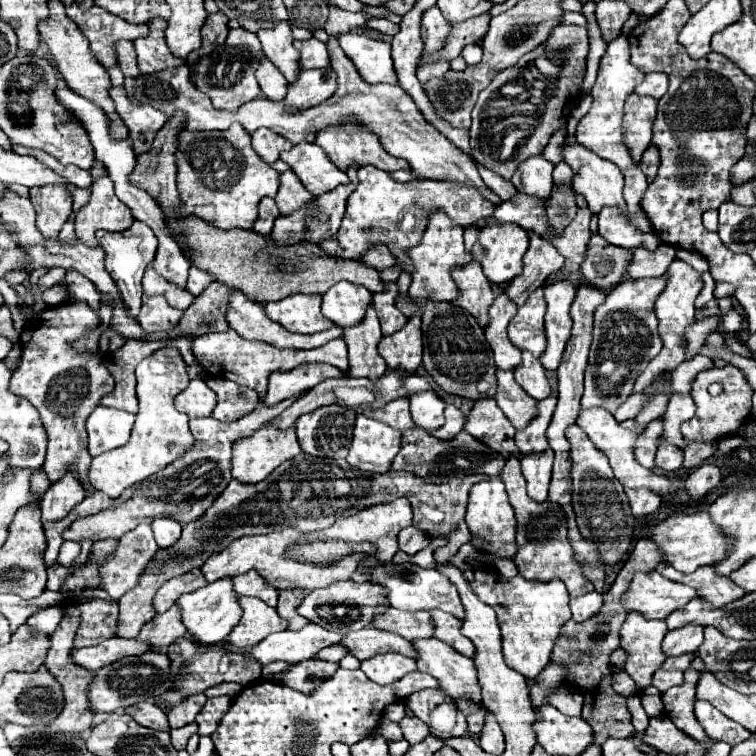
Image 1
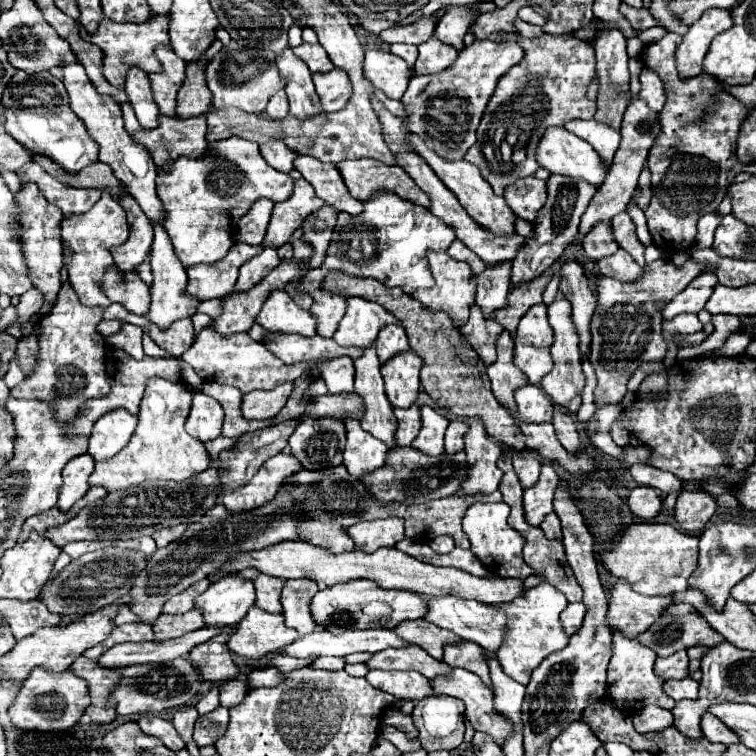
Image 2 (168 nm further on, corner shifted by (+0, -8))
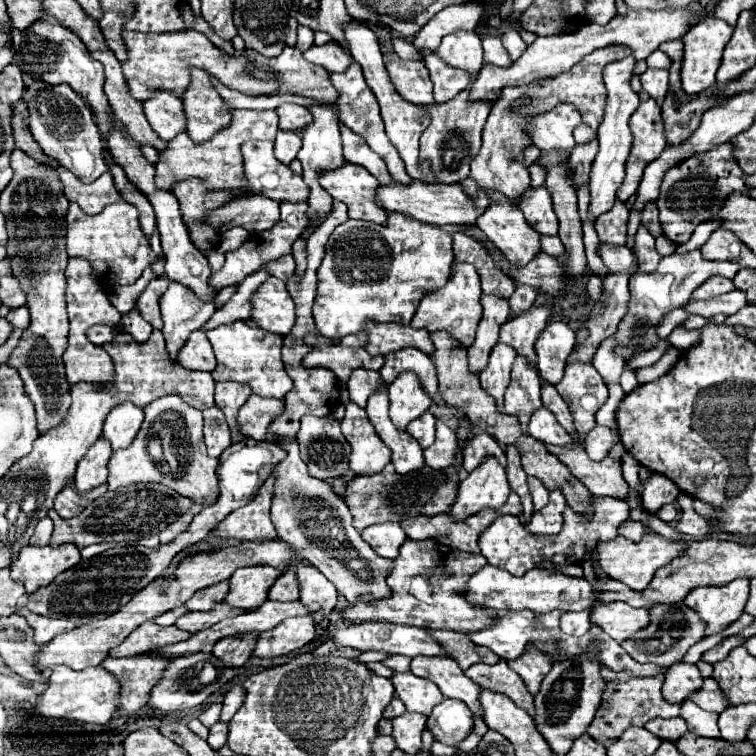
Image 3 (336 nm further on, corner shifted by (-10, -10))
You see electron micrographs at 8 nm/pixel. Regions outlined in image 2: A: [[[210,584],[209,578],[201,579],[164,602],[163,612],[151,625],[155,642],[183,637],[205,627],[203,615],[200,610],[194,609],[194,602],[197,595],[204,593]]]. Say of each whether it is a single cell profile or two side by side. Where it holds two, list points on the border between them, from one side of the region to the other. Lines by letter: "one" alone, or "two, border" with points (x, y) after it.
A: two, border (193, 609), (181, 613), (162, 612)

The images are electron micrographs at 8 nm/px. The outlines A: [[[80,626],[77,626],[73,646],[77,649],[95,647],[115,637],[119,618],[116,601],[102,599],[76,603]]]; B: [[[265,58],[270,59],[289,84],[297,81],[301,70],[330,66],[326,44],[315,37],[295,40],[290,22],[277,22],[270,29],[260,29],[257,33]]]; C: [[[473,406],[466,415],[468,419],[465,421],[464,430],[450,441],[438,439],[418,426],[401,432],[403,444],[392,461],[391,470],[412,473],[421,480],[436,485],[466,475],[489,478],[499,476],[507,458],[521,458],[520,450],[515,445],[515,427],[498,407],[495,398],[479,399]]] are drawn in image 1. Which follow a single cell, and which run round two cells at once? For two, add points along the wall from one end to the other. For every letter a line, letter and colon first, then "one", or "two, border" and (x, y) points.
A: one
B: two, border (295, 40), (292, 43), (300, 53), (299, 64), (301, 69)
C: two, border (463, 430), (494, 449), (505, 459)

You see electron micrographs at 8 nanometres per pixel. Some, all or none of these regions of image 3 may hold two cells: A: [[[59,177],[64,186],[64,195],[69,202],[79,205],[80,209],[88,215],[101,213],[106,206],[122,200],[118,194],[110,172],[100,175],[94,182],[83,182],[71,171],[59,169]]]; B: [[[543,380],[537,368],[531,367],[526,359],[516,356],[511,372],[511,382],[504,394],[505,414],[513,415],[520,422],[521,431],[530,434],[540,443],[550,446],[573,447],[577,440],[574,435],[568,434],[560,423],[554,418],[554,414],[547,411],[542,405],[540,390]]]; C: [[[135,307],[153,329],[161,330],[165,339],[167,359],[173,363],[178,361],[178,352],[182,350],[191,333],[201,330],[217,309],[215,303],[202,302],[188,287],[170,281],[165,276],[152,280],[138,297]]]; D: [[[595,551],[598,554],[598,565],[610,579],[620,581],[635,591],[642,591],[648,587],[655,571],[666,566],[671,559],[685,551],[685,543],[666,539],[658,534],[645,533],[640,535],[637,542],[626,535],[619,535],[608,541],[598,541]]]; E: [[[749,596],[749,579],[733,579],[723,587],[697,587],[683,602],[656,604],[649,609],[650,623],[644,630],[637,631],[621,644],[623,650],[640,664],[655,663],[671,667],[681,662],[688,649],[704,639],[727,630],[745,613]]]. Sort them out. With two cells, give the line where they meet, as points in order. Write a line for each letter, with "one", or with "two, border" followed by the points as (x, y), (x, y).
A: one
B: two, border (542, 405), (529, 419), (527, 424), (528, 433)
C: two, border (171, 281), (160, 300), (161, 330)
D: one
E: two, border (683, 601), (698, 615), (705, 625), (705, 635)

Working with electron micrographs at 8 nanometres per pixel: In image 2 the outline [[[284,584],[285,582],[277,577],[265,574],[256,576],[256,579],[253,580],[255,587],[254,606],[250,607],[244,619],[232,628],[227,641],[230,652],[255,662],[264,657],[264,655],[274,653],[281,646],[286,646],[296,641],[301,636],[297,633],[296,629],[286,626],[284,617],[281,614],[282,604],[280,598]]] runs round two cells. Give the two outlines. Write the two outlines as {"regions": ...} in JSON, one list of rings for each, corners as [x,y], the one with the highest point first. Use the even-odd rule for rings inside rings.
{"regions":[[[[259,574],[253,580],[255,587],[254,606],[268,613],[281,613],[282,604],[280,601],[281,592],[285,582],[277,577]]],[[[253,606],[244,619],[232,628],[227,645],[233,654],[255,662],[300,636],[296,629],[286,626],[281,613],[272,614]]]]}

